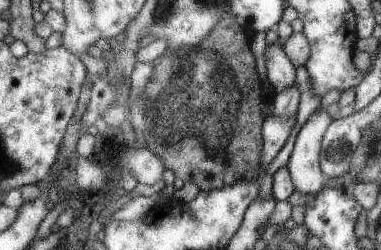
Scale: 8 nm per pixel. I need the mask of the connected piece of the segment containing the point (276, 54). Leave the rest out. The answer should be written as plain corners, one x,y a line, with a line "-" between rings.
275,43
266,45
264,51
266,77
276,95
294,84
295,67

